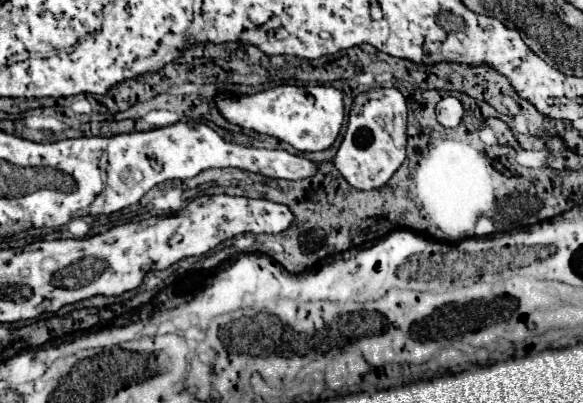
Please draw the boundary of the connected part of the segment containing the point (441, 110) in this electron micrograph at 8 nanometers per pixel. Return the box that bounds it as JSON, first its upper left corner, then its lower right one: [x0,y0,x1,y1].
[436,97,464,127]

